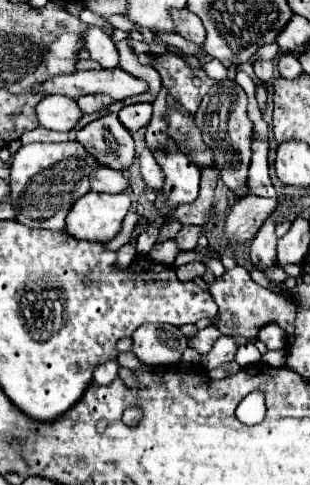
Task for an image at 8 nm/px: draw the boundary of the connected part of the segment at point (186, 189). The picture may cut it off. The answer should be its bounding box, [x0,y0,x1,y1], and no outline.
[146,86,200,218]

